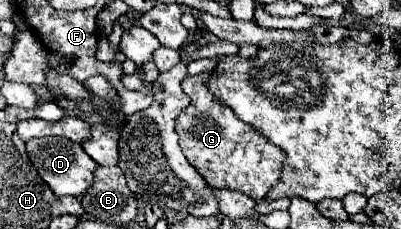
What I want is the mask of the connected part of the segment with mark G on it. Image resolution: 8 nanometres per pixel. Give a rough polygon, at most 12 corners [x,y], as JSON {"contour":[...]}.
{"contour":[[207,87],[177,117],[179,147],[213,187],[263,199],[285,153]]}

